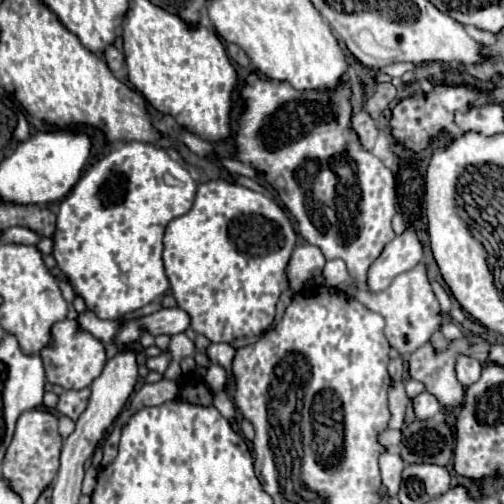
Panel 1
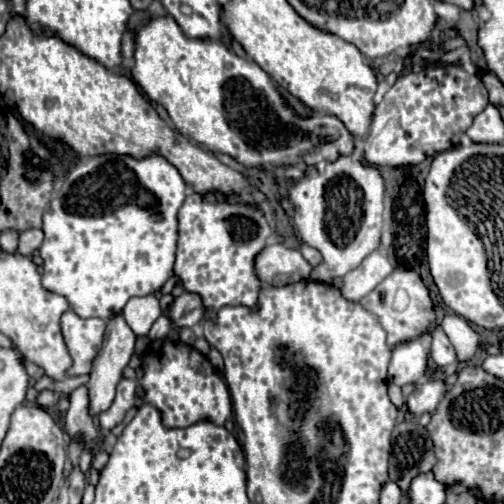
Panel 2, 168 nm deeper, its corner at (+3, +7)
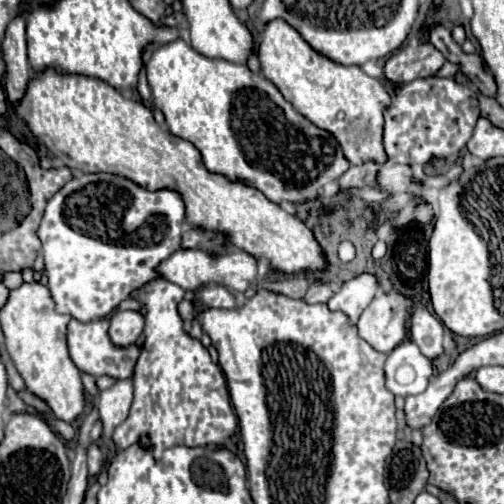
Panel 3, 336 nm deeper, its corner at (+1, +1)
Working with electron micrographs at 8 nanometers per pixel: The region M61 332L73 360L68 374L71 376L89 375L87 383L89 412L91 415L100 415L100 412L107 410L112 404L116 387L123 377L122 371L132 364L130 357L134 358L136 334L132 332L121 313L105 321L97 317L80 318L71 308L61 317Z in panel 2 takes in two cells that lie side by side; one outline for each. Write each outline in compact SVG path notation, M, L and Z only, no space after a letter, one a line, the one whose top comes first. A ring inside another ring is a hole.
M68 309L61 317L61 332L72 358L71 376L89 375L93 360L100 353L107 321L103 318L80 318Z
M121 313L107 320L103 344L101 345L100 353L93 360L92 370L89 372L89 382L87 383L89 412L91 415L100 415L100 412L107 410L112 404L116 395L116 387L123 377L122 371L126 366L132 364L130 357L134 358L136 339L136 334L132 332Z

